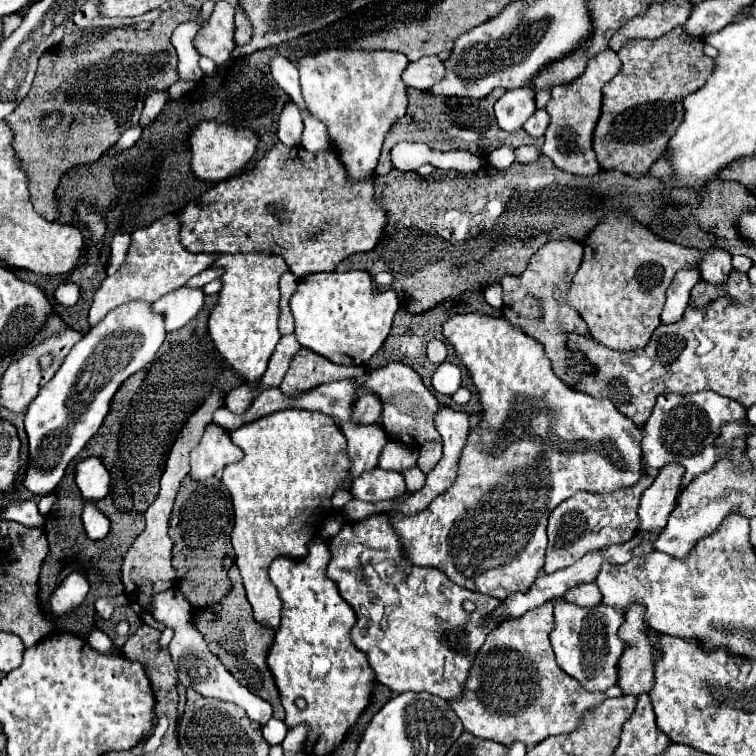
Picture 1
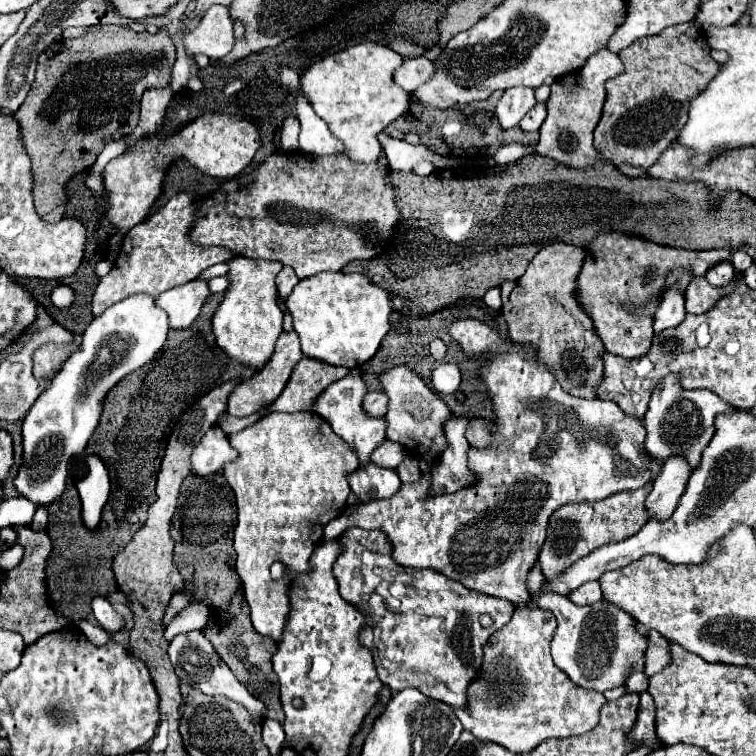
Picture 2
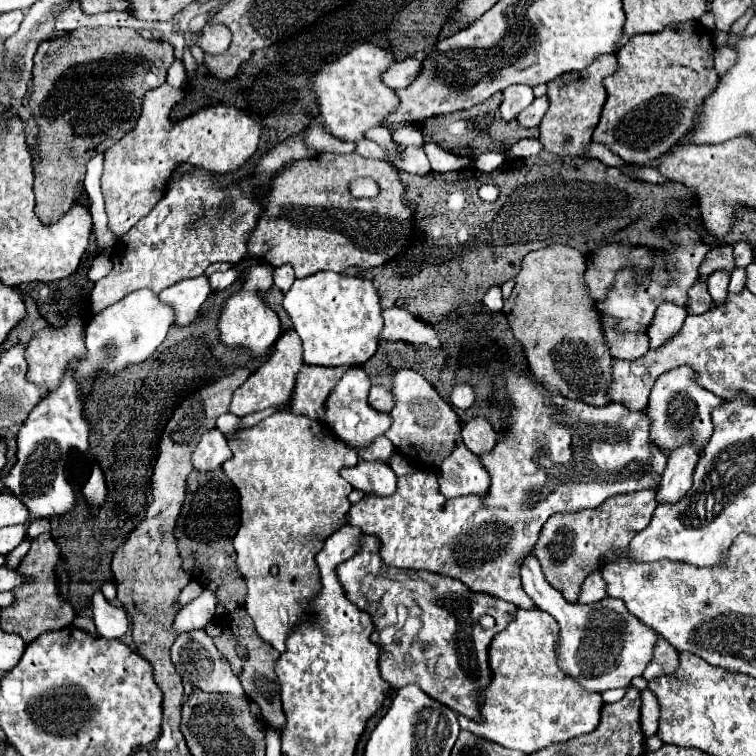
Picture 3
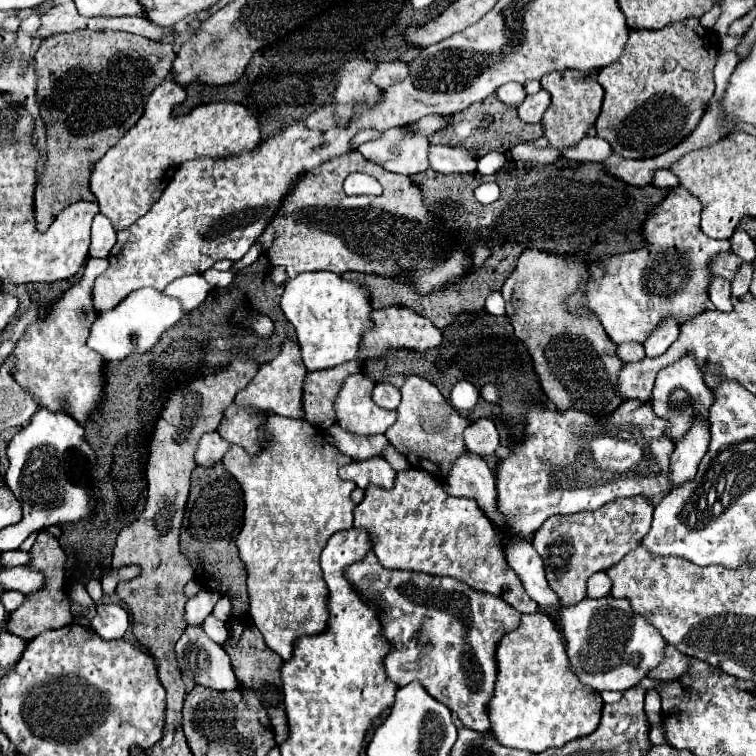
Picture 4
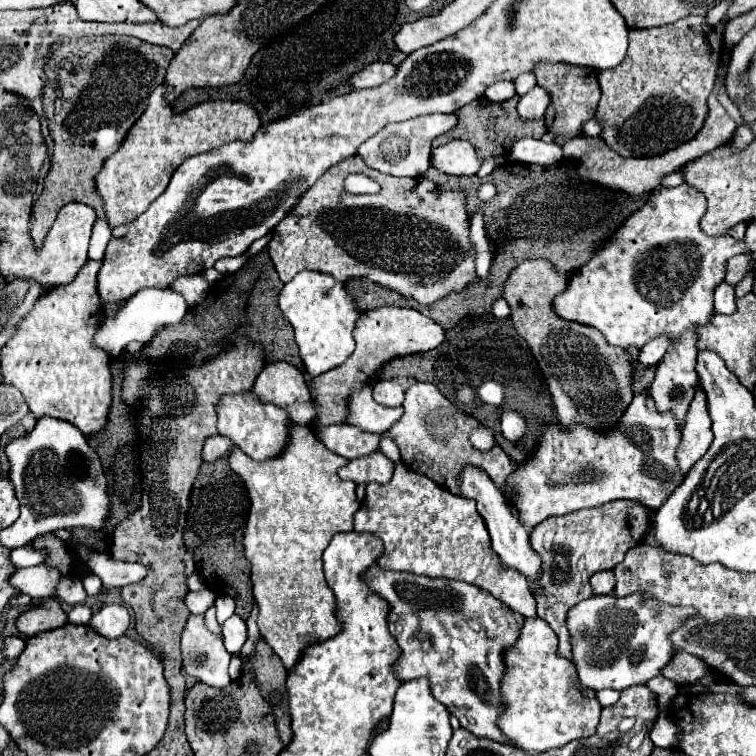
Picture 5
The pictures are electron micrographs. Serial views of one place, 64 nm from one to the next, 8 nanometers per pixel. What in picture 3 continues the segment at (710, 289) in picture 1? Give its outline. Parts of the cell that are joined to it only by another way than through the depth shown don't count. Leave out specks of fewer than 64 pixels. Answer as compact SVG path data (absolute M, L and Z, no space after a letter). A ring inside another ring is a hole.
M734 268L728 292L736 294L736 292L740 292L744 288L744 284L746 284L746 270L744 268ZM699 279L688 291L688 314L698 315L707 312L712 305L712 298L708 292L707 282Z

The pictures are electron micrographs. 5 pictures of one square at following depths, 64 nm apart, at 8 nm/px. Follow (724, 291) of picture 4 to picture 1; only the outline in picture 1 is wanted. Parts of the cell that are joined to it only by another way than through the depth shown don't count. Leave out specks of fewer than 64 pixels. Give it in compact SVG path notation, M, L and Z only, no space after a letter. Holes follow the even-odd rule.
M706 248L700 250L700 272L702 280L710 284L720 284L728 278L732 270L732 254L724 248Z

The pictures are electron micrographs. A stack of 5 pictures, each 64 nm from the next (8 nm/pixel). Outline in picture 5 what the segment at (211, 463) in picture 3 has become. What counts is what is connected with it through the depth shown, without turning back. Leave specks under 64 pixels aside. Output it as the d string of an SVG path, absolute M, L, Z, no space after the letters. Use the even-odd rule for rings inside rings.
M210 436L204 440L204 448L202 448L202 462L216 462L218 458L222 458L228 450L232 448L232 442L226 440L224 436Z

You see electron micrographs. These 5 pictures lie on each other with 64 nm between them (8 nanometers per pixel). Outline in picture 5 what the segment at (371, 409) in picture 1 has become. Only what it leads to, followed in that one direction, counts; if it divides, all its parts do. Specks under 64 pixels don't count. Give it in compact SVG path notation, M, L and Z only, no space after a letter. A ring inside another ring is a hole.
M380 380L374 384L374 400L382 406L396 408L404 400L404 390L392 380Z

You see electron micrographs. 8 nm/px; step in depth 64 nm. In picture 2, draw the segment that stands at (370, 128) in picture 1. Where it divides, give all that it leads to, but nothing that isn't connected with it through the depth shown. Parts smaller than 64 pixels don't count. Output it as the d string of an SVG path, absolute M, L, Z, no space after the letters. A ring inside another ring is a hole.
M362 42L346 50L333 52L304 68L300 78L302 90L314 112L318 112L322 118L326 114L326 124L332 132L336 130L334 136L344 142L344 154L350 160L364 164L376 162L380 156L378 134L408 110L410 94L406 94L404 88L392 80L392 72L402 62L404 58L386 46Z

